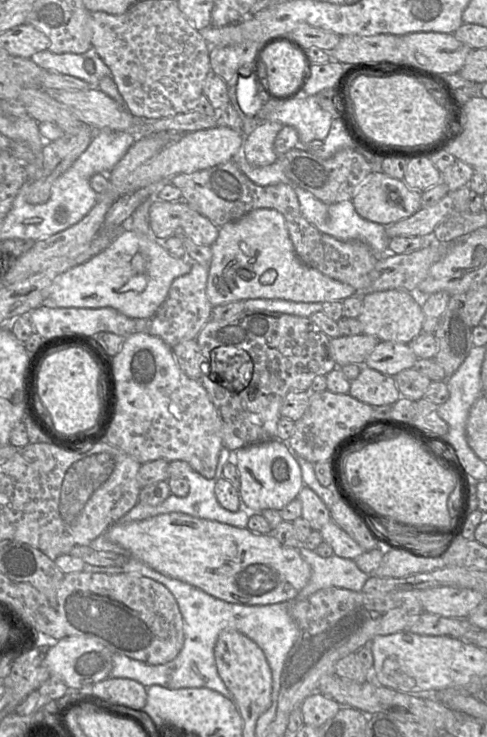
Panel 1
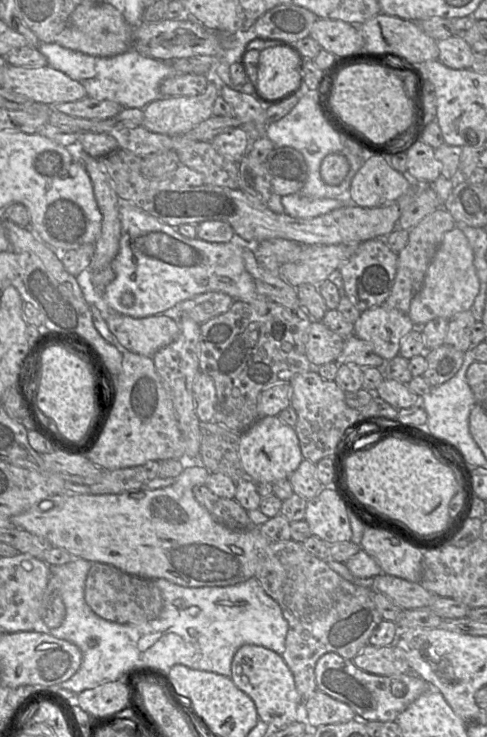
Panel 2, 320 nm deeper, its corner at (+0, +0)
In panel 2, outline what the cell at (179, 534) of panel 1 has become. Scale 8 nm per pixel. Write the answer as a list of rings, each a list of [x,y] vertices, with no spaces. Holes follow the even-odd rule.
[[[187,464],[182,473],[175,478],[174,484],[155,490],[141,490],[134,492],[123,492],[119,494],[89,495],[78,493],[65,493],[48,497],[54,503],[54,507],[49,511],[41,511],[38,506],[31,507],[28,511],[11,517],[13,527],[23,529],[36,536],[47,540],[52,547],[62,548],[68,551],[73,558],[82,558],[91,563],[104,563],[118,568],[119,570],[140,578],[157,579],[163,578],[172,583],[183,587],[226,587],[236,585],[255,577],[258,570],[258,564],[264,557],[264,551],[270,543],[275,543],[263,536],[258,528],[247,530],[232,530],[216,521],[213,516],[199,504],[193,495],[193,488],[196,485],[206,483],[211,473],[201,464]]]

